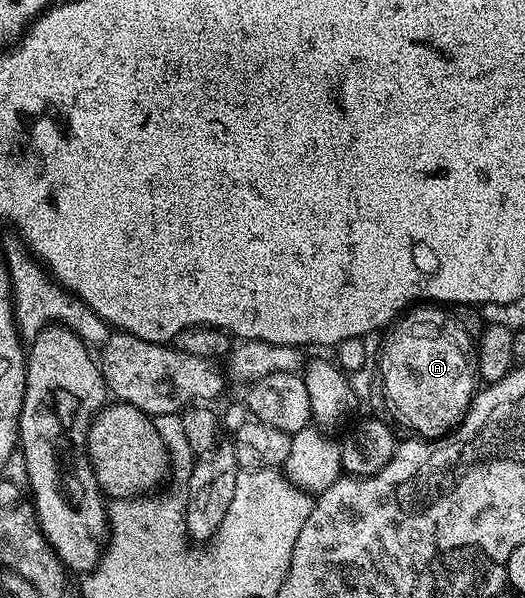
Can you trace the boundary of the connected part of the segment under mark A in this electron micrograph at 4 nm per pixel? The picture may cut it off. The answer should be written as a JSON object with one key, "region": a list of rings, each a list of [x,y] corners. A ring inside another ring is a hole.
{"region":[[[415,306],[404,311],[386,329],[387,337],[379,348],[377,384],[383,387],[383,404],[396,425],[408,428],[408,433],[419,438],[438,438],[458,428],[477,391],[477,348],[473,336],[471,340],[466,326],[447,312],[450,311],[443,306]]]}

